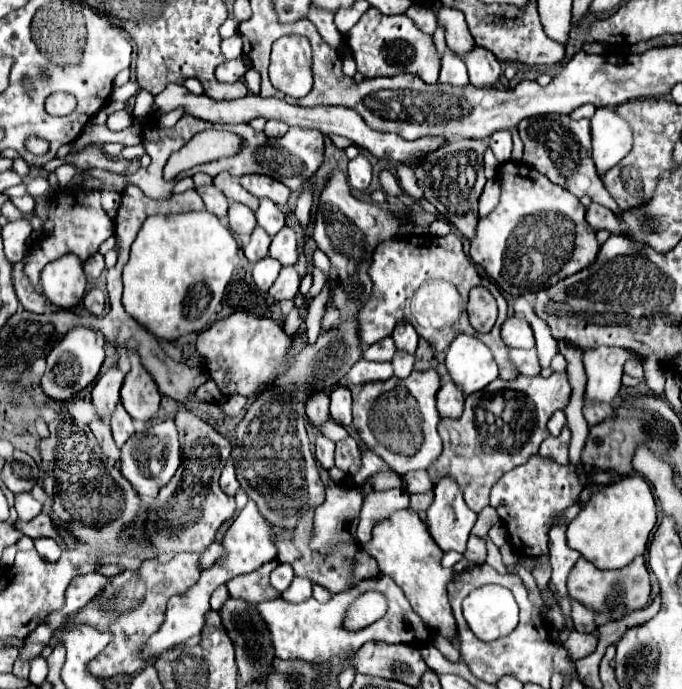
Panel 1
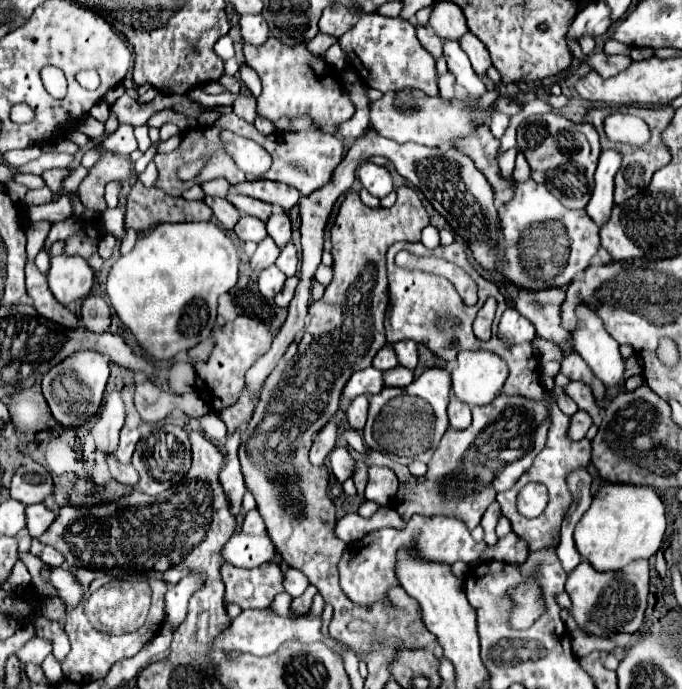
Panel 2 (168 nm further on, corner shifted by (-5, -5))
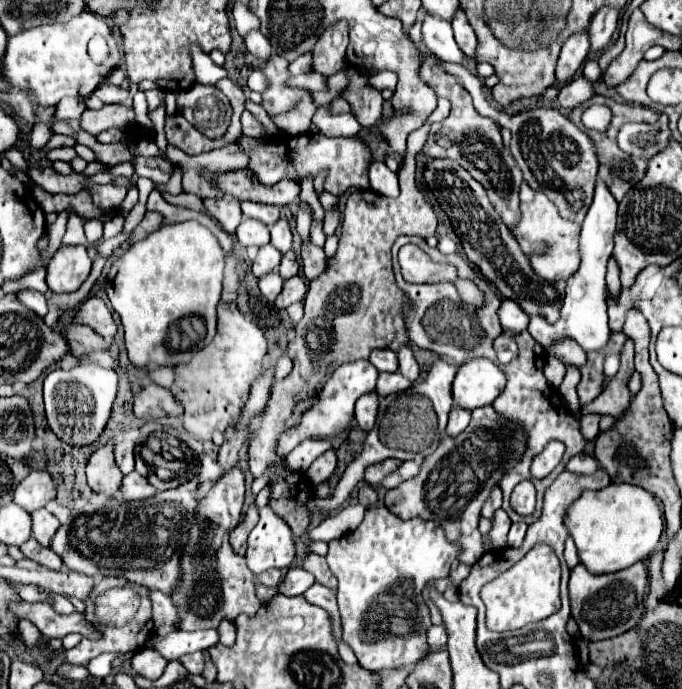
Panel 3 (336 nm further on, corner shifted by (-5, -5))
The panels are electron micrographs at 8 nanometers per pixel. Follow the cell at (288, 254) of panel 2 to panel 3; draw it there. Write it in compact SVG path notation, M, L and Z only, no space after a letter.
M289 250L287 254L283 254L281 266L279 266L279 274L283 278L291 278L291 276L297 276L299 274L299 262L297 262L293 250Z

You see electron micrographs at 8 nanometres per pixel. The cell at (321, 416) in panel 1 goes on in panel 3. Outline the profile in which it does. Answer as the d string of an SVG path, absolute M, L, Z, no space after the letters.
M327 450L309 466L309 470L305 472L307 480L311 482L311 486L317 486L319 482L329 480L329 476L335 470L335 466L337 466L337 456L335 456L333 450Z

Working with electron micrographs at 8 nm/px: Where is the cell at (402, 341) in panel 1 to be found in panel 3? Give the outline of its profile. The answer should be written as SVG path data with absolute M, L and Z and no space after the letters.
M401 346L397 356L399 356L399 372L415 382L419 376L419 366L417 366L417 360L413 356L413 350L409 346Z

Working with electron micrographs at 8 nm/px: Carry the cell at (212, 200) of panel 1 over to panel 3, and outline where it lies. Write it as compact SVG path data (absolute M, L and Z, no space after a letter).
M207 198L203 200L205 210L209 212L211 218L215 218L221 228L229 234L235 232L235 228L241 222L241 208L239 208L239 200L223 200L223 198Z

